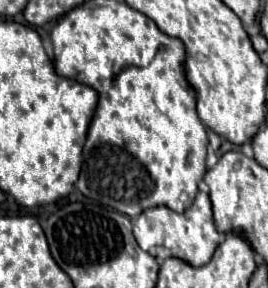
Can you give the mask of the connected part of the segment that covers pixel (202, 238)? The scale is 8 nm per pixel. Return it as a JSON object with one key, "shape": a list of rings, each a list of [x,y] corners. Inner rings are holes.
{"shape":[[[198,192],[194,204],[182,214],[178,214],[166,206],[156,206],[156,208],[144,210],[134,220],[132,230],[134,230],[134,236],[140,244],[140,248],[146,250],[148,254],[152,254],[154,258],[158,258],[158,260],[180,258],[192,266],[208,264],[216,246],[220,244],[220,234],[214,226],[214,218],[212,218],[212,202],[206,192]]]}

